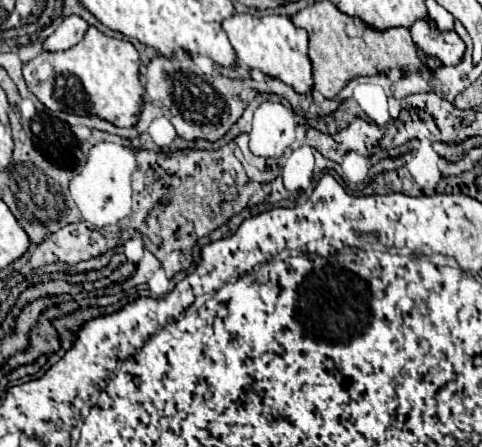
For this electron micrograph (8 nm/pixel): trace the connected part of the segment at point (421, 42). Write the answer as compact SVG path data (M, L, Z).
M418 20L410 34L420 50L424 50L428 56L438 58L444 66L456 66L464 60L466 44L460 40L456 32L444 32L444 30L432 30L428 22Z

